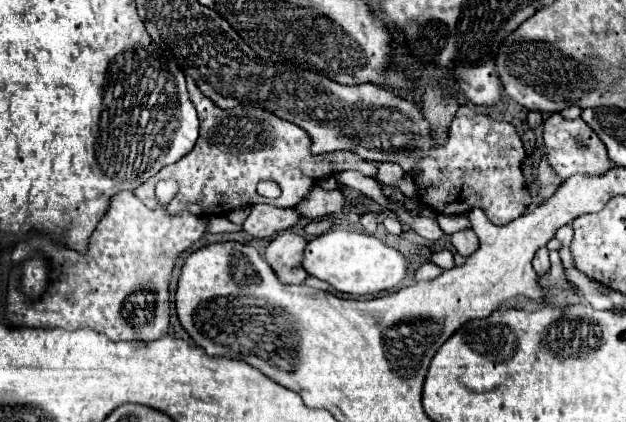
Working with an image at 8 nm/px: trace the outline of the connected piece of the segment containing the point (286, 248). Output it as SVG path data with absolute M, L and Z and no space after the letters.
M286 232L268 244L264 258L282 284L302 284L308 276L302 268L304 246L306 240L292 232Z

